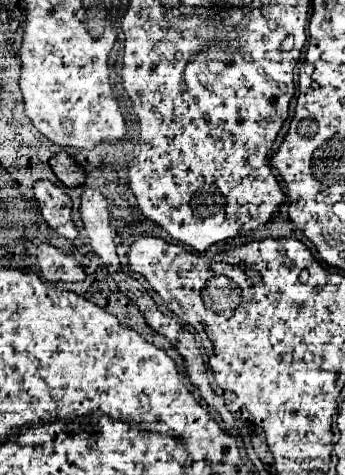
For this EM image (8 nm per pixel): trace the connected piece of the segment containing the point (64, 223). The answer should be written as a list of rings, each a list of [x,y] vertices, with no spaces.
[[[38,180],[32,186],[32,192],[40,204],[40,212],[48,226],[56,230],[64,238],[76,238],[78,230],[72,222],[70,210],[72,210],[72,200],[52,182],[48,180]]]

